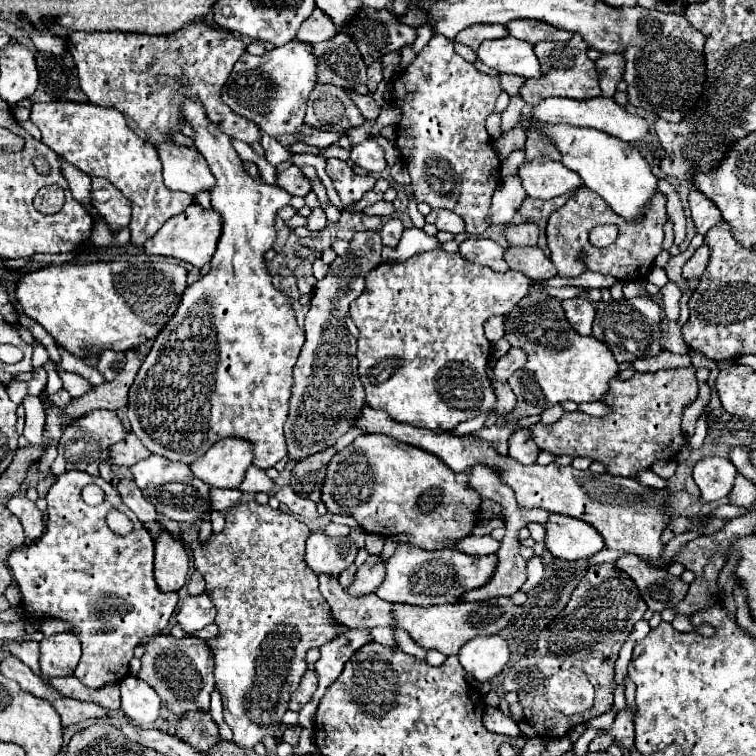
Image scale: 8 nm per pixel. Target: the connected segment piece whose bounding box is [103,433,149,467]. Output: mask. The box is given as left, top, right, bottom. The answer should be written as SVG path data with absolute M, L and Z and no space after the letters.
M129 433L121 443L115 443L109 449L107 459L103 459L109 465L119 465L119 467L131 467L133 463L141 461L143 457L149 457L147 449L143 449L143 443L139 441L139 437L135 437L133 433Z

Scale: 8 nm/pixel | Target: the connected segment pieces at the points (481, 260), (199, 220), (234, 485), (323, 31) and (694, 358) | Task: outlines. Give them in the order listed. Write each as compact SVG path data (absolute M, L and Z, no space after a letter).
M465 239L459 243L459 255L471 263L491 267L497 273L507 271L507 263L503 261L503 247L491 239Z
M193 203L179 217L173 217L171 221L167 221L159 229L159 233L155 233L155 237L145 243L145 253L177 257L177 259L187 261L193 267L201 269L203 265L207 265L211 261L211 257L217 249L217 241L221 237L221 227L223 227L223 217L215 209L203 209L201 205Z
M237 437L215 443L203 457L191 465L191 473L203 483L219 489L239 489L247 467L251 465L251 447Z
M315 9L311 13L311 17L307 21L303 21L303 25L299 27L295 39L301 41L301 43L319 43L319 41L327 41L331 37L335 37L337 33L337 27L333 25L333 21L321 11L321 9Z
M691 351L691 361L692 365L696 368L706 368L708 370L713 370L717 368L716 361L713 361L707 357L705 357L702 353L699 353L698 351Z

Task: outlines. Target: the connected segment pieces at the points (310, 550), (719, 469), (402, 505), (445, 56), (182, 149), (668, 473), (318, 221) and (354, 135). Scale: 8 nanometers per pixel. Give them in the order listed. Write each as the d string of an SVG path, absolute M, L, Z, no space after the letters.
M313 531L307 541L305 563L315 575L331 575L339 579L339 575L349 569L357 557L359 547L353 547L351 541L343 537L327 537L323 531Z
M705 457L693 467L693 479L701 491L703 501L719 501L727 497L733 489L735 475L735 465L723 457Z
M361 435L349 447L335 453L331 463L327 465L327 477L321 491L321 501L327 511L351 515L365 533L375 533L383 537L407 535L409 543L427 549L453 549L457 541L469 537L479 519L481 497L467 489L467 473L451 473L443 461L431 457L431 453L423 453L423 449L415 449L413 445L403 445L391 441L391 437L379 435Z
M439 35L431 37L431 41L415 55L415 61L395 75L391 85L389 103L401 111L395 145L399 147L401 159L411 173L415 199L431 205L433 209L449 209L457 213L465 221L465 231L471 235L483 235L487 231L491 197L501 179L501 161L485 129L485 121L493 113L499 93L499 77L479 73L471 63L455 53L453 41Z
M165 141L157 145L157 153L163 163L163 179L169 189L197 195L199 191L209 191L213 187L215 179L209 165L205 165L203 155L195 147Z
M667 459L667 461L657 461L653 467L651 467L659 477L673 477L675 469L677 469L677 461L675 459Z
M315 207L311 211L311 215L307 217L307 225L305 225L309 231L319 231L319 229L325 229L327 227L327 219L325 219L325 213L321 207Z
M368 121L359 127L351 129L349 131L349 141L352 144L358 144L369 138L369 132L376 121Z

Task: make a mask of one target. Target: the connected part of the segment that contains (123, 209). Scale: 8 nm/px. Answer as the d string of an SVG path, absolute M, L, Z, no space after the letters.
M93 177L91 183L91 203L105 219L109 231L115 235L119 229L129 225L131 217L131 203L115 189L107 179Z

